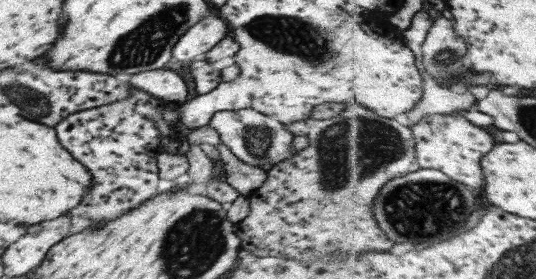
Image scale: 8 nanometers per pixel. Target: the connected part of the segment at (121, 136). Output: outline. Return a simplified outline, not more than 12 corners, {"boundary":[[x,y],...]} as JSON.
{"boundary":[[102,105],[66,116],[60,144],[93,176],[74,208],[114,220],[152,198],[163,133]]}

